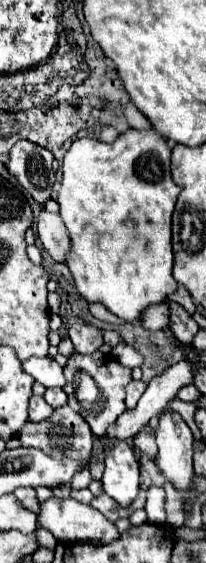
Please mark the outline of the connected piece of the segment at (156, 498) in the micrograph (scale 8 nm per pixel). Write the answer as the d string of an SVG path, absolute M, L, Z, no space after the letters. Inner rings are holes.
M149 489L147 491L147 521L150 523L161 524L166 521L165 513L165 491L163 489Z

